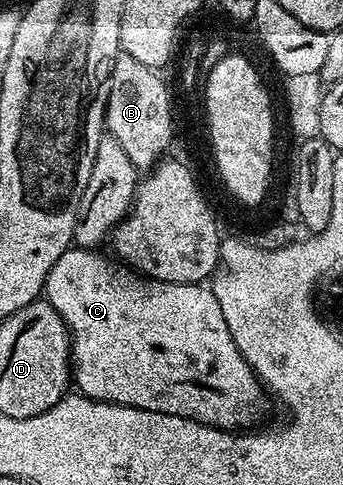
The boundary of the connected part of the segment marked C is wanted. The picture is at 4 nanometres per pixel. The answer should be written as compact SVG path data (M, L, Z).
M71 247L64 251L64 255L60 255L60 259L56 259L56 263L52 263L52 271L48 271L46 276L45 300L49 301L50 306L62 316L66 330L70 333L72 381L76 389L78 385L77 392L81 396L90 398L91 401L106 401L110 405L127 405L144 411L167 413L173 417L199 421L201 425L210 425L213 429L233 430L235 427L257 426L259 424L257 421L266 413L268 393L262 382L258 380L258 376L255 375L254 368L247 363L244 355L240 355L240 351L232 339L232 331L228 331L224 311L220 311L220 303L216 299L213 288L202 283L177 285L167 281L152 281L149 277L143 277L137 272L111 261L106 257L101 257L94 249Z

